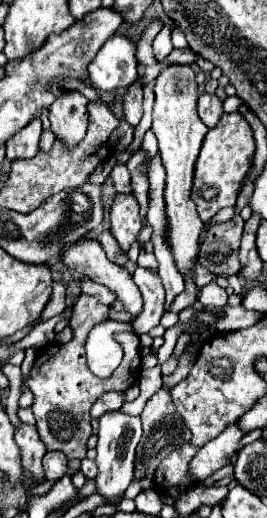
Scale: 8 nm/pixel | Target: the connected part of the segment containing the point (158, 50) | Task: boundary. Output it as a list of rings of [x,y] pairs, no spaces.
[[[167,25],[167,27],[163,27],[159,31],[159,35],[153,41],[153,53],[155,53],[155,59],[157,61],[163,61],[173,51],[173,43],[171,43],[171,37],[169,35],[171,35],[171,27]]]

